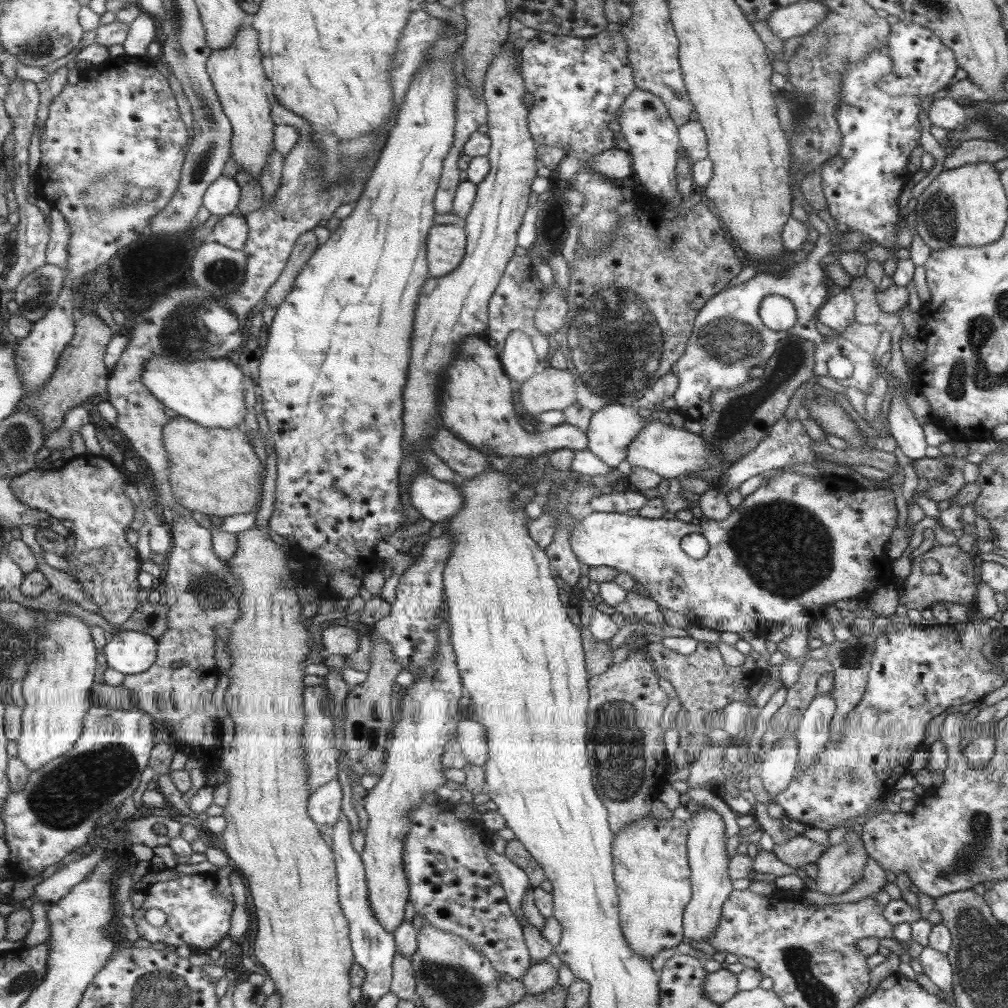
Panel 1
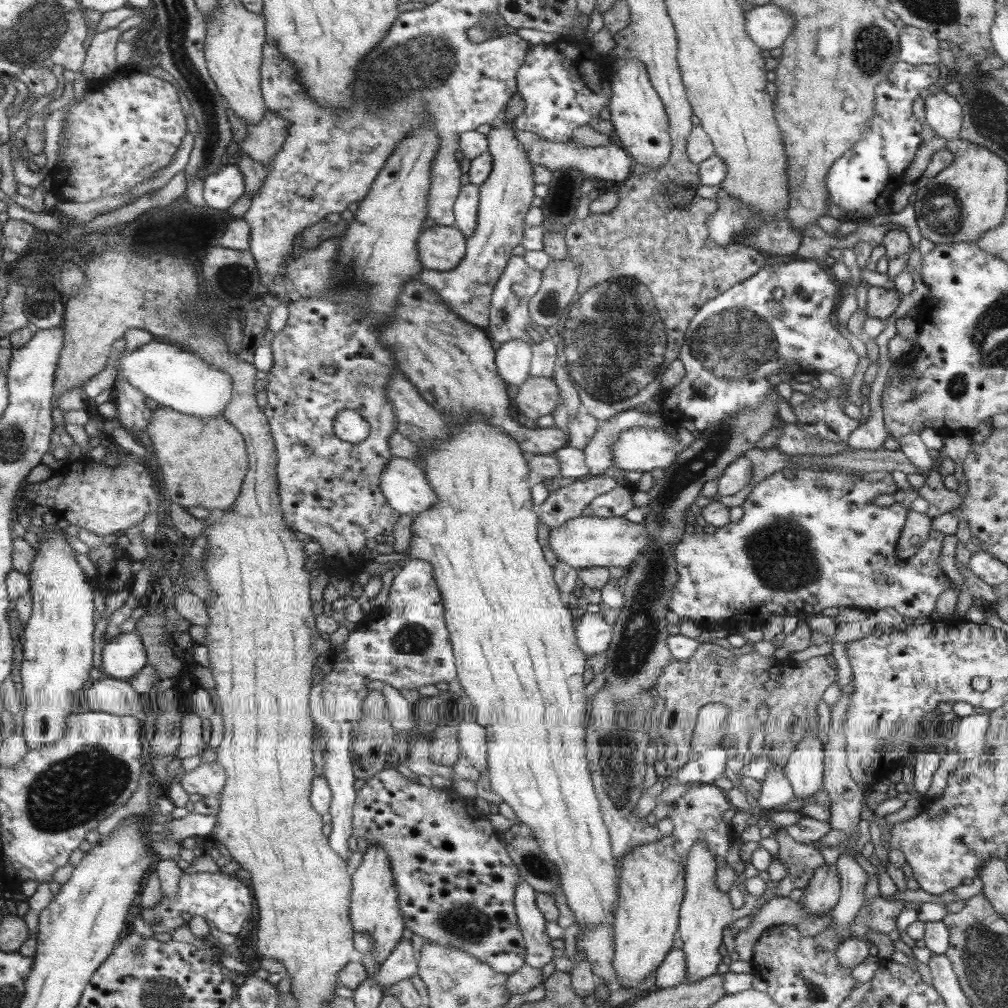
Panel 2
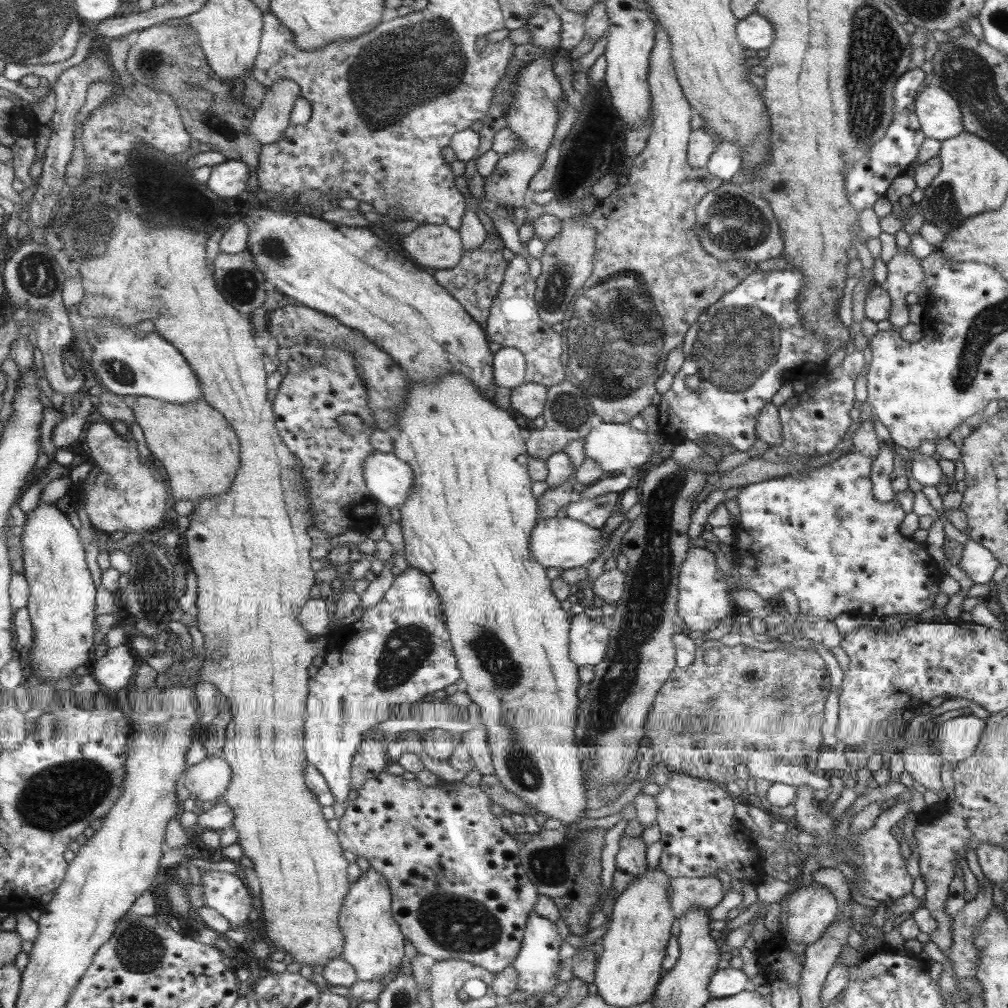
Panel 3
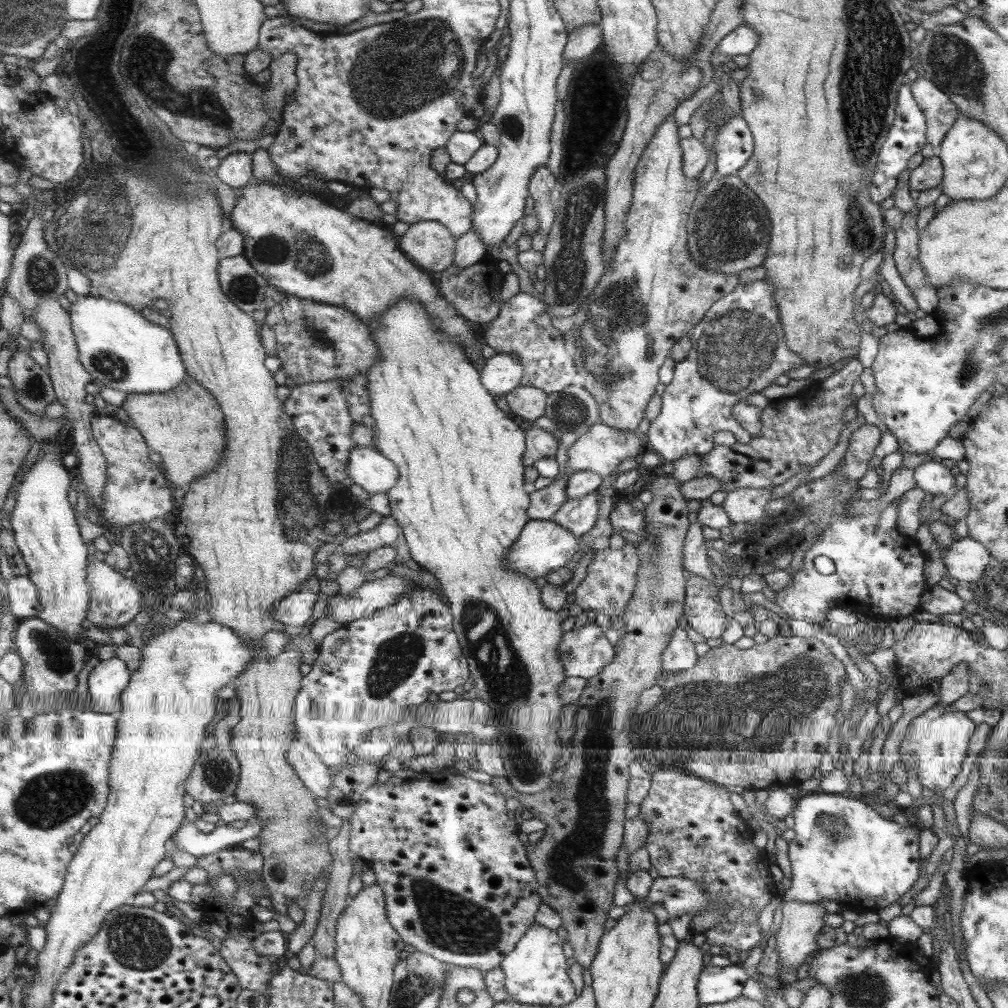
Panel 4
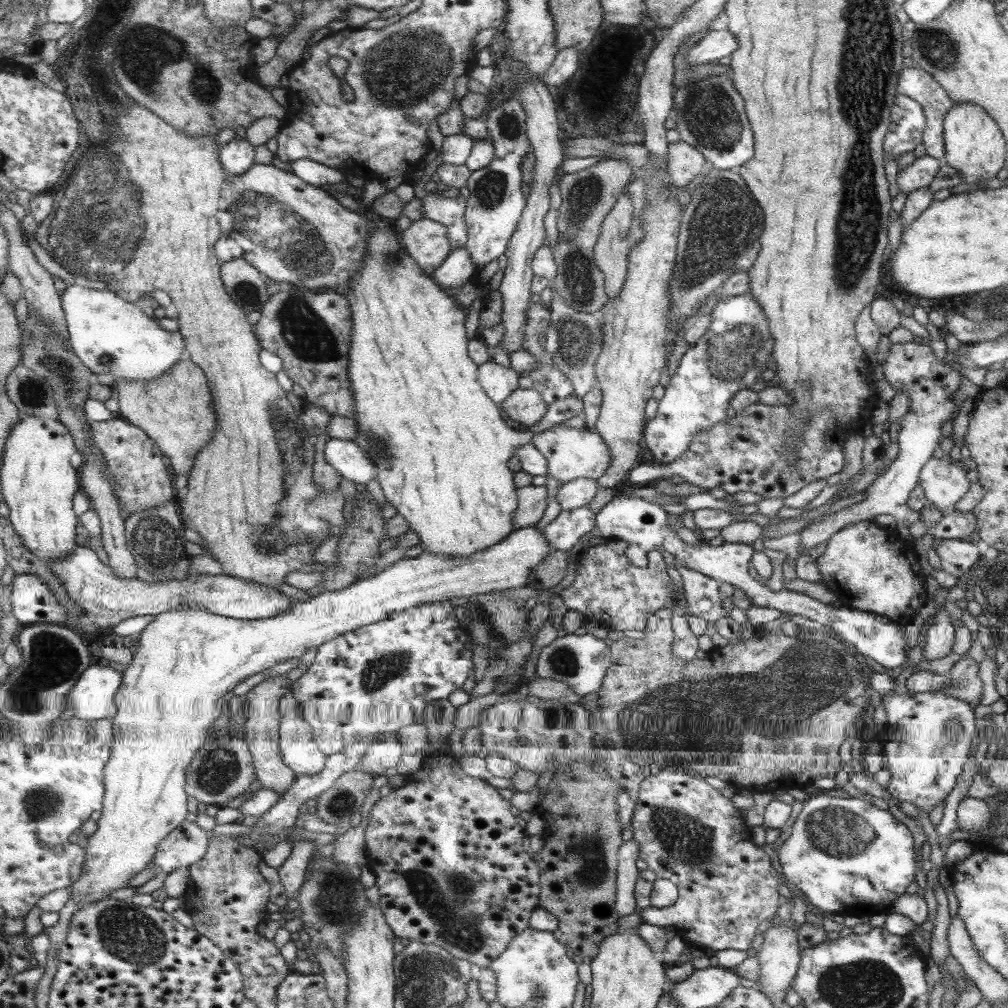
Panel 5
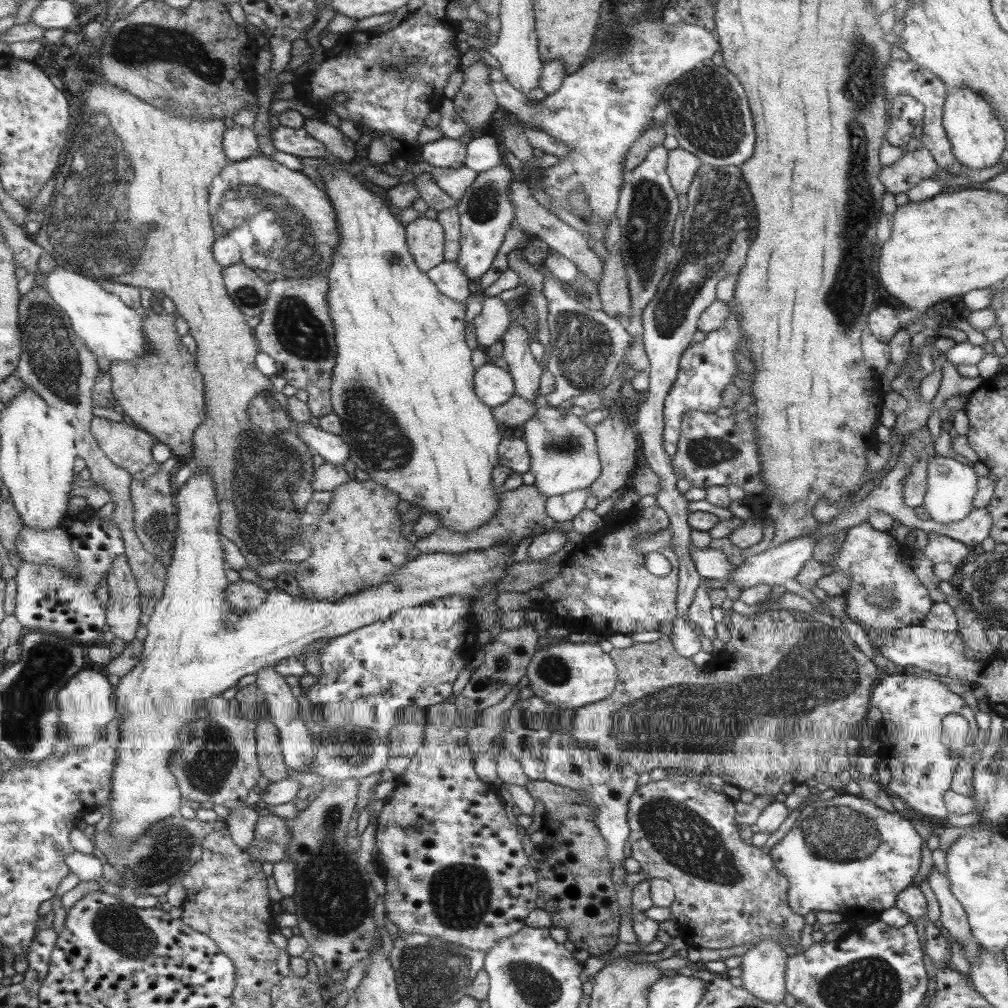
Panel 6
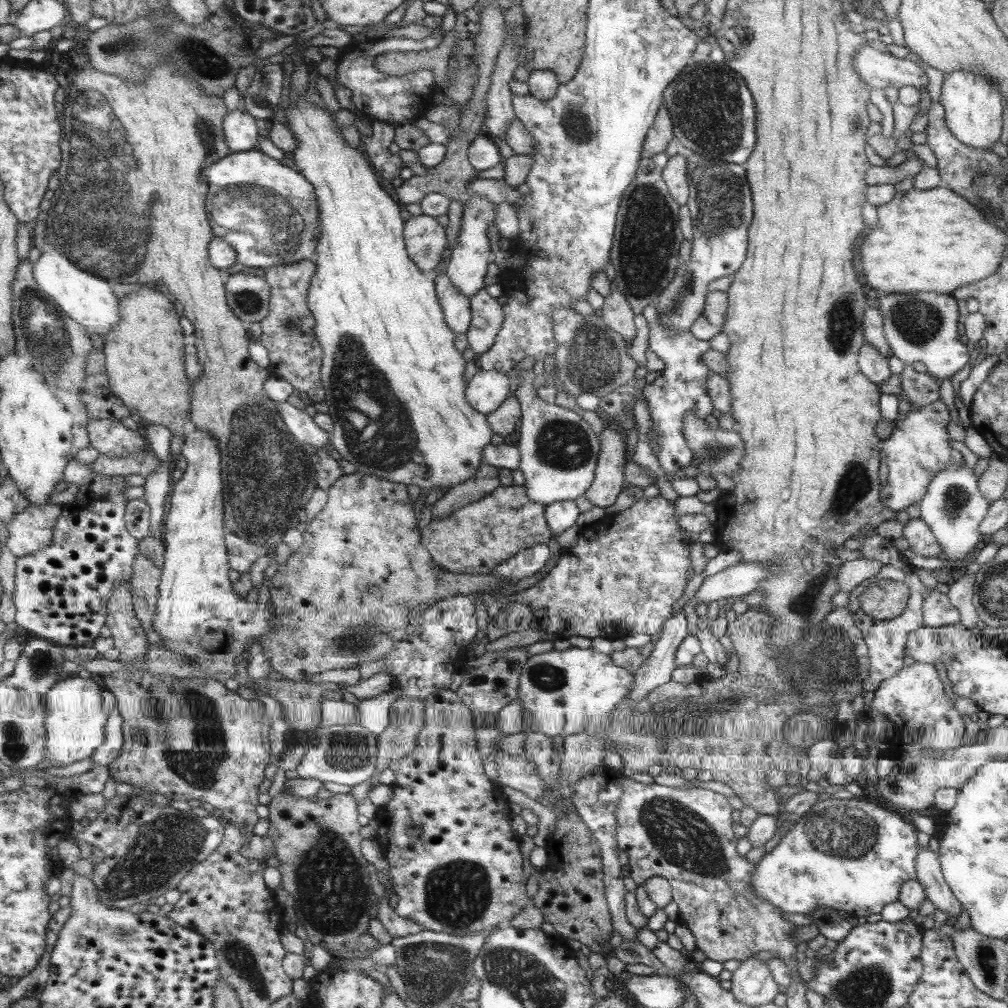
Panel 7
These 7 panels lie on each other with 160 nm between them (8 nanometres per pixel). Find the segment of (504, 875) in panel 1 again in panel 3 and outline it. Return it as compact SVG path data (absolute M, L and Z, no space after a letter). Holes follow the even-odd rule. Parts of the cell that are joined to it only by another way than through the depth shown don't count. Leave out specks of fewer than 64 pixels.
M534 910L529 912L526 918L526 926L522 936L522 946L519 949L518 956L515 957L514 964L510 967L517 971L518 983L517 990L523 992L525 998L529 996L539 996L543 990L551 990L553 984L560 984L551 980L555 968L557 968L557 948L561 944L561 938L555 930L553 922L539 916Z

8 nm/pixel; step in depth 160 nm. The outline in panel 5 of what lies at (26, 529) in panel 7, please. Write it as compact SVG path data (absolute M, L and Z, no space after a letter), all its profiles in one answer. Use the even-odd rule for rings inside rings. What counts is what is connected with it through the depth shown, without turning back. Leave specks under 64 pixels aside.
M78 546L71 556L49 562L51 570L64 582L67 592L86 614L90 615L98 628L111 628L133 616L165 614L179 610L184 604L202 606L211 614L225 618L256 621L283 614L292 604L291 597L277 589L254 582L245 582L224 573L218 575L189 575L185 580L169 578L167 581L145 582L144 580L124 579L115 574L111 565L103 564L95 549Z

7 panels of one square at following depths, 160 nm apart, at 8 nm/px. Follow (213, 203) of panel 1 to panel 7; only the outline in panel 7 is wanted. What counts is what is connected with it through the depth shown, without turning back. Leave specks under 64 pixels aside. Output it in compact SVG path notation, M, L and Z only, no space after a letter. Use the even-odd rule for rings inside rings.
M240 111L226 113L222 122L222 130L225 134L225 143L230 152L251 150L258 140L258 129L255 118Z

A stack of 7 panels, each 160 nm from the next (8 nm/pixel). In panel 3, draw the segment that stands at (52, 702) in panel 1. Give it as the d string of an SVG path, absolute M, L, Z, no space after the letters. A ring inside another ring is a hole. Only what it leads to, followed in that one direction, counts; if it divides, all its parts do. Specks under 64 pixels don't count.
M39 501L37 508L27 513L28 523L20 536L25 547L25 575L30 582L30 601L26 606L30 610L30 619L34 626L34 641L30 650L30 662L35 676L41 678L40 684L72 679L73 672L81 666L90 666L93 662L94 638L96 635L95 596L97 586L93 582L91 570L85 560L85 544L79 538L78 530L67 518L65 511L59 510L55 502L47 505Z

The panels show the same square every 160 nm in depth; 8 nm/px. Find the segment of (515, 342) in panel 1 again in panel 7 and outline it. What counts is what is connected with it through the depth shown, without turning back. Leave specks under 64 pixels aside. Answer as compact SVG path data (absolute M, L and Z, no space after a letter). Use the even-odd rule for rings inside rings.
M480 370L467 382L466 402L481 414L493 412L511 396L509 377L497 370Z

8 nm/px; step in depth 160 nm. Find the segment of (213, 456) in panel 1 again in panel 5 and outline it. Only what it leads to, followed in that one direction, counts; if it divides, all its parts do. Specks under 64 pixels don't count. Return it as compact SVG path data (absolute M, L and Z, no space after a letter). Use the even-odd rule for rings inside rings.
M188 359L179 362L165 376L160 376L151 381L124 380L113 383L113 388L118 394L119 412L118 415L125 418L135 426L142 428L156 442L156 445L170 459L171 471L174 476L185 476L187 480L191 474L191 464L194 464L195 457L200 450L214 436L217 428L217 414L214 412L213 396L210 395L209 384L206 382L206 375L201 367Z

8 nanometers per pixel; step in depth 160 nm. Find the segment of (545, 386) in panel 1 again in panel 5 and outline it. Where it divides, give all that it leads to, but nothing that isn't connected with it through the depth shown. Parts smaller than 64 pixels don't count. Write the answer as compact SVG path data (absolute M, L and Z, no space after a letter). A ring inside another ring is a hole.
M516 389L500 404L500 409L511 420L530 427L534 425L544 414L548 404L541 400L541 396L533 390Z

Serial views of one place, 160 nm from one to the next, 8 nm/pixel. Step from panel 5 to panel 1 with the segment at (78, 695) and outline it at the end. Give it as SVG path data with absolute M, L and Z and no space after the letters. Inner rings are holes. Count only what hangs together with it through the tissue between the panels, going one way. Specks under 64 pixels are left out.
M115 632L104 648L107 664L125 676L145 673L157 662L158 641L146 632Z

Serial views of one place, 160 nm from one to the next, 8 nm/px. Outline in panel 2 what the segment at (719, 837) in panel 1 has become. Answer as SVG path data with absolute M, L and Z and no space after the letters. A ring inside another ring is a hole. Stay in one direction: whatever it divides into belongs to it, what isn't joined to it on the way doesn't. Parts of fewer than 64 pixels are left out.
M703 841L695 842L685 854L685 896L682 900L681 912L678 913L678 930L686 957L687 983L715 974L715 966L721 960L717 948L721 946L723 928L735 922L737 918L749 916L743 914L743 910L733 909L727 892L718 889L715 866L717 864L713 860L713 855L707 843Z

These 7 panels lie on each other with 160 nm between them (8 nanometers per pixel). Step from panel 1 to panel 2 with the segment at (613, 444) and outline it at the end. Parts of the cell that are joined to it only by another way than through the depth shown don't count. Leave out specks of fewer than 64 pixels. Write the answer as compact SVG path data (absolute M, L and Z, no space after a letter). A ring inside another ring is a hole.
M634 409L624 410L603 422L599 422L594 435L582 450L588 474L591 477L597 477L614 467L611 447L620 432L635 426L662 428L664 423L659 414L647 414Z

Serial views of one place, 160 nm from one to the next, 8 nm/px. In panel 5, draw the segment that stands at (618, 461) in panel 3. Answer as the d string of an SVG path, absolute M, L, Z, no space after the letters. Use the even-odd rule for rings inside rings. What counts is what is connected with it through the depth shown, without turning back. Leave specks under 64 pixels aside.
M553 425L551 430L535 432L530 440L533 446L547 459L548 476L559 480L561 484L573 481L576 478L588 478L597 480L610 468L613 459L609 447L603 442L601 435L593 428L593 432L589 429L581 428L581 432L577 428L563 428L563 425Z

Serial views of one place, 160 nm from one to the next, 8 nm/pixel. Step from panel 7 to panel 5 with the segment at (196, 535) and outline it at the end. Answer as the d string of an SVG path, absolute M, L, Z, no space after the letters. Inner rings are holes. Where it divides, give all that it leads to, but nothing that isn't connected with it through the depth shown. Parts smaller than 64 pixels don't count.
M527 527L526 529L514 530L508 537L501 542L476 552L471 556L442 556L442 554L429 554L421 552L415 558L402 558L392 563L389 567L381 570L379 573L371 575L366 579L359 579L353 584L341 590L323 590L316 591L310 594L305 600L292 601L290 607L279 616L273 618L264 618L261 620L249 621L239 620L234 618L225 618L223 615L211 614L210 611L203 610L202 606L190 606L184 604L179 610L172 610L165 614L158 614L140 634L138 649L134 652L134 660L129 667L124 671L124 679L120 686L119 692L115 697L118 713L114 716L114 749L110 762L106 766L106 798L103 804L102 817L97 821L97 830L89 836L86 846L86 861L84 862L83 876L72 885L72 898L76 900L78 908L81 909L88 904L101 902L109 899L110 894L115 890L129 887L129 880L137 876L139 872L149 869L151 862L155 860L159 850L159 845L175 830L187 820L189 812L187 812L187 770L190 769L191 762L197 756L197 753L209 741L212 722L219 716L221 712L220 700L221 696L226 692L231 692L236 684L245 680L248 676L253 676L267 668L271 668L274 664L285 662L292 658L299 658L305 654L307 648L311 646L318 647L324 642L330 641L332 638L353 631L365 625L370 625L372 622L379 622L390 617L391 613L401 612L411 607L425 604L426 602L443 602L453 597L467 597L471 594L483 594L497 590L507 590L511 588L519 588L526 584L529 580L531 569L539 565L540 562L553 551L548 545L547 539L544 538L542 530L537 530L535 527Z

